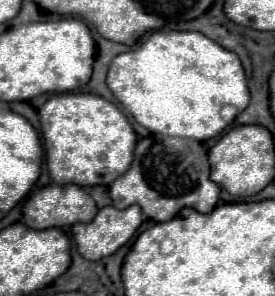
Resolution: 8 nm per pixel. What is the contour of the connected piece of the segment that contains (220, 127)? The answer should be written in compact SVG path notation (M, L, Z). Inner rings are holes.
M153 31L137 49L111 61L107 87L131 117L151 133L197 141L217 137L250 102L239 57L199 31Z

